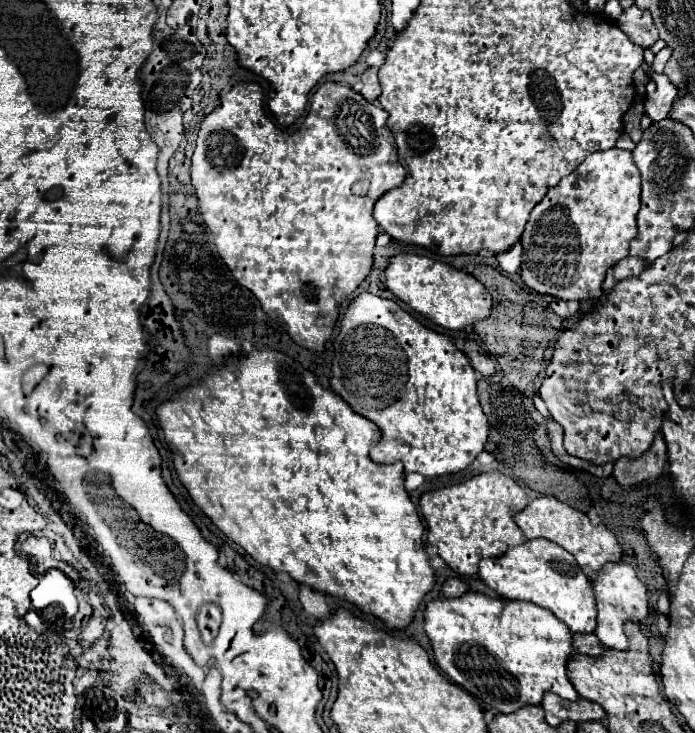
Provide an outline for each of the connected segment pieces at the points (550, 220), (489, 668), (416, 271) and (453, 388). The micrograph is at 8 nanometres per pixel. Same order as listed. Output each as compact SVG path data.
M612 148L612 150L604 150L604 152L594 152L590 154L572 174L568 174L558 186L554 186L546 198L530 212L530 220L524 228L524 234L520 238L520 244L522 244L522 266L520 266L520 278L524 282L524 286L528 290L534 290L538 294L546 294L546 296L554 296L554 298L560 298L564 302L568 300L598 300L602 296L602 282L604 282L604 276L606 276L606 270L612 268L616 262L620 262L622 258L628 256L628 246L630 242L638 236L636 232L636 214L638 214L638 208L640 208L640 172L632 160L632 152L626 152L626 150L620 150L620 148Z
M468 592L466 596L460 596L460 598L436 598L432 600L428 606L426 606L426 634L432 642L432 650L434 650L434 662L436 666L454 682L458 684L460 688L464 688L468 694L472 694L476 700L480 700L482 704L494 708L498 714L510 714L510 712L516 712L520 710L520 706L528 706L528 704L540 704L542 698L544 698L544 692L554 692L558 696L562 696L564 700L578 700L578 692L574 690L572 682L568 680L566 676L566 664L568 660L574 656L574 648L572 648L572 632L566 628L566 624L562 620L558 620L548 608L540 608L538 604L534 602L514 602L514 600L502 600L502 598L490 598L486 594L480 594L480 592Z
M396 254L386 268L386 286L414 312L426 316L436 326L454 332L466 330L468 326L474 326L474 322L488 318L492 310L492 298L482 282L444 262L418 254Z
M368 292L360 294L350 304L342 320L336 338L330 388L356 414L372 420L380 428L382 440L376 444L376 450L370 452L370 458L376 464L394 464L400 460L406 474L420 472L426 478L434 478L462 472L476 460L488 440L488 418L480 408L476 372L466 354L462 354L446 334L424 328L396 302Z

